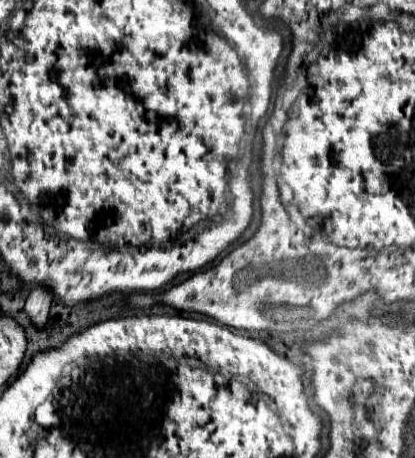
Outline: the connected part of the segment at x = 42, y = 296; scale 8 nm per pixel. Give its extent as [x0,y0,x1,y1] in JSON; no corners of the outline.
[23,287,53,331]

